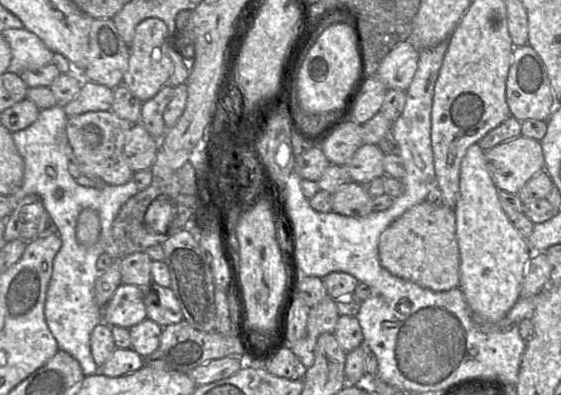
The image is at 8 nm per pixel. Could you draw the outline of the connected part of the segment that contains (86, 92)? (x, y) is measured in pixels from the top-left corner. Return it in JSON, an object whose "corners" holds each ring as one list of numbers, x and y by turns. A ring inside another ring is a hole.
{"corners":[[82,79,78,95,64,107,64,110,68,117,89,111,109,111,113,100,113,89]]}

